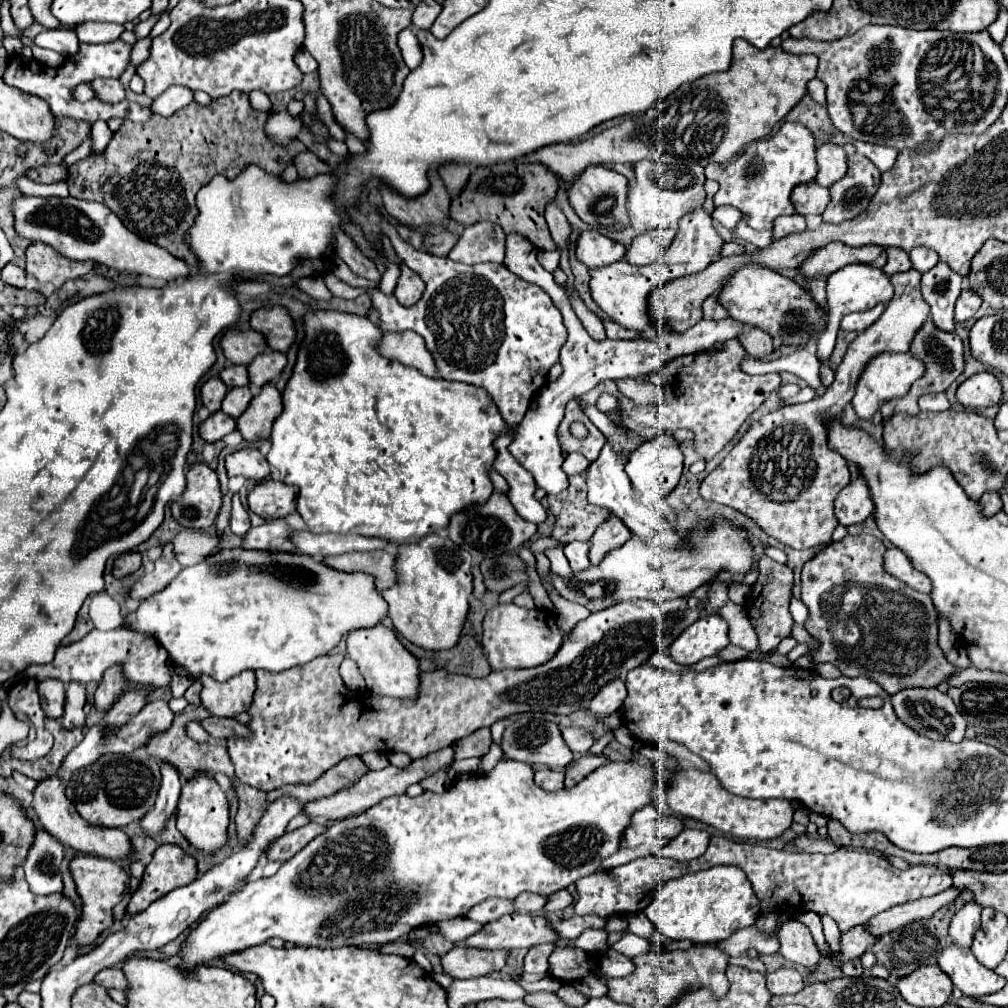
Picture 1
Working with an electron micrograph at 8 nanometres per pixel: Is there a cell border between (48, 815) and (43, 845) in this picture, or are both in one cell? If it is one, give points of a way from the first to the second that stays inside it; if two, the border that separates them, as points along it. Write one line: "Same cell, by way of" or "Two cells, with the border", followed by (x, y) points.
Two cells, with the border (32, 806), (40, 824), (67, 847)

